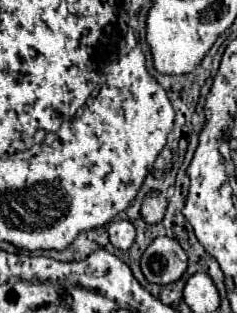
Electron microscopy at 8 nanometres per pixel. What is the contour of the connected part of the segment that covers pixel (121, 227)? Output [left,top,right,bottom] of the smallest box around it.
[109,221,135,249]

